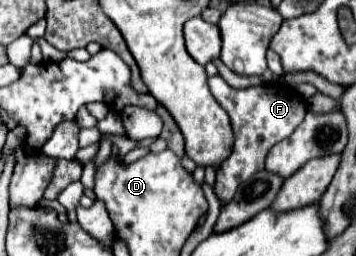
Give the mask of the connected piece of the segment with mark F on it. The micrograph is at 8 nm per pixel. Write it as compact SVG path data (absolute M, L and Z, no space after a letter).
M215 75L209 79L209 89L213 97L217 99L217 103L229 113L233 133L235 133L231 157L219 167L217 181L215 181L217 197L229 201L233 199L239 183L247 181L249 177L253 177L257 171L265 167L267 151L275 143L287 139L295 131L295 127L303 121L307 113L307 103L299 95L299 91L289 85L283 85L283 87L259 85L259 87L247 87L247 89L233 89L225 83L221 75Z

